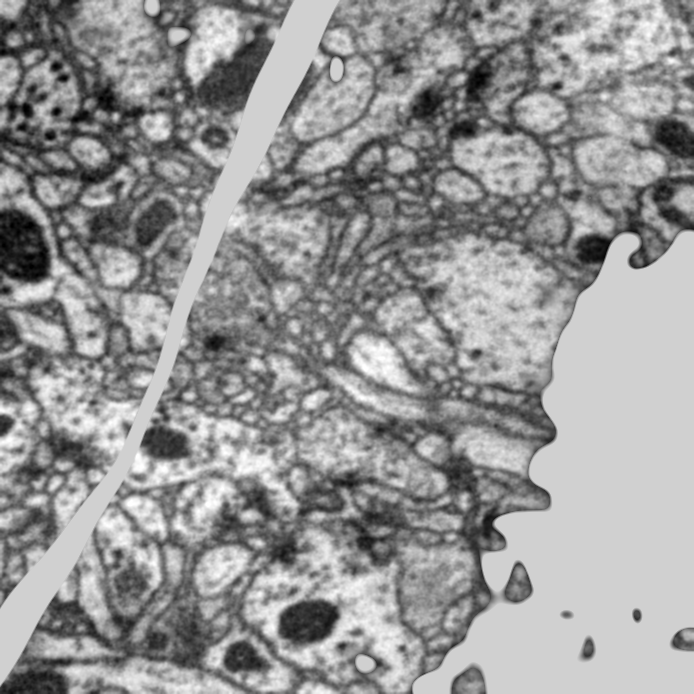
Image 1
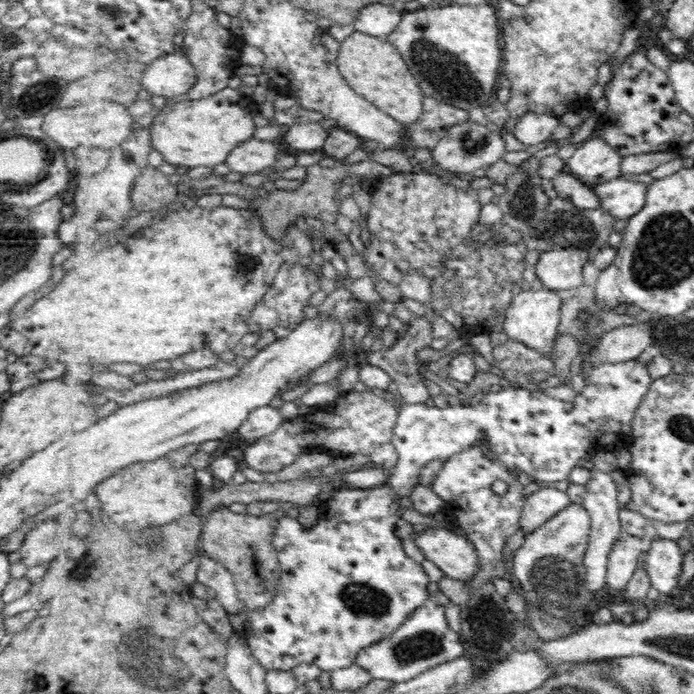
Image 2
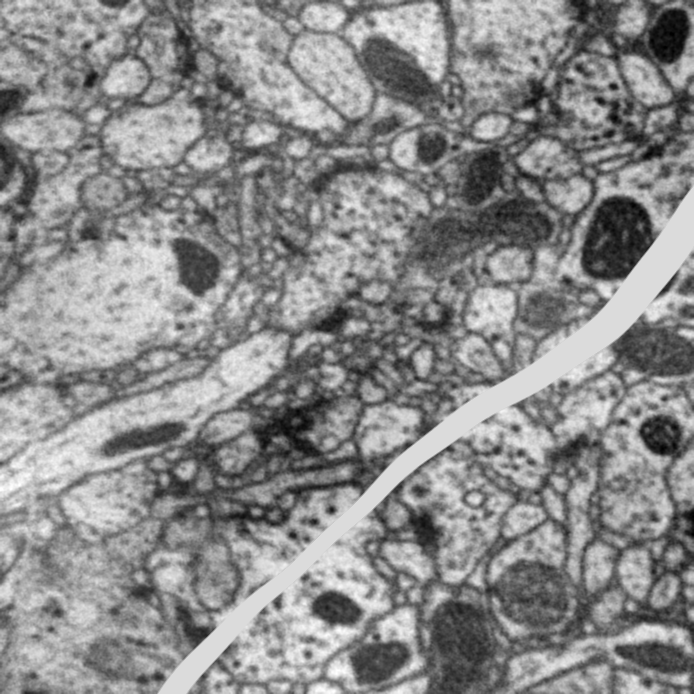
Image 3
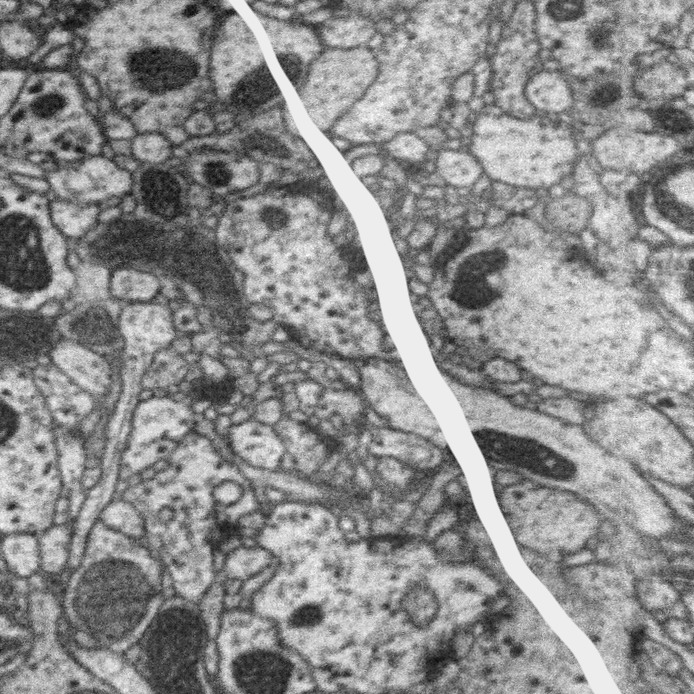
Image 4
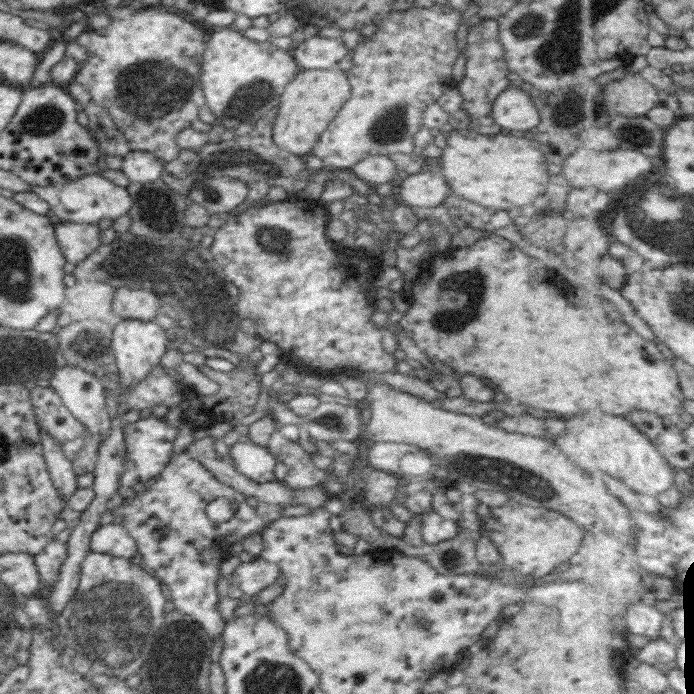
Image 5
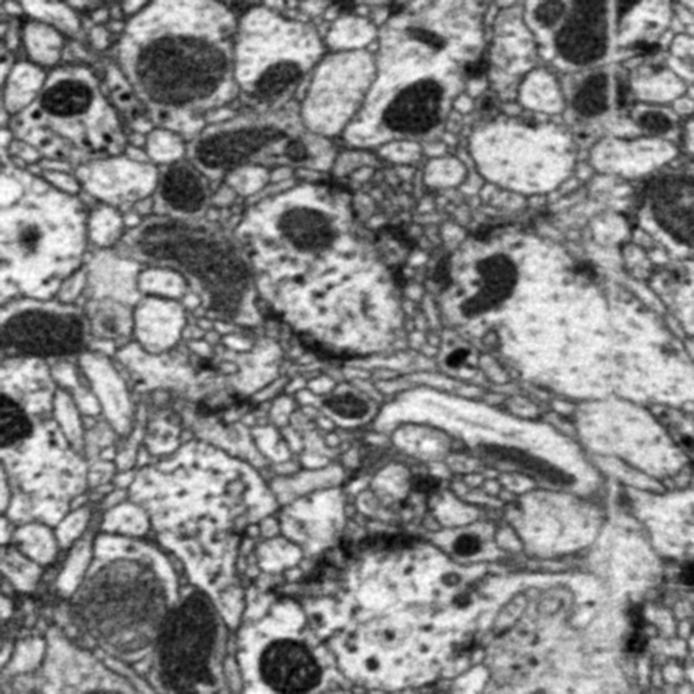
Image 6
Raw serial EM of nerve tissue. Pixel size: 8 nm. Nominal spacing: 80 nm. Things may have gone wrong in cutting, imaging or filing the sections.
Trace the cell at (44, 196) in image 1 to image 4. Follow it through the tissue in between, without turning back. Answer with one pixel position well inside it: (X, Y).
(72, 220)

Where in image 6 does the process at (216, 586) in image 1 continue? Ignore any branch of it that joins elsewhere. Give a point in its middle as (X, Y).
(275, 555)

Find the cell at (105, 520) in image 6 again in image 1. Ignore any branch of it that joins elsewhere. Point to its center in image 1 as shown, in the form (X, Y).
(148, 515)

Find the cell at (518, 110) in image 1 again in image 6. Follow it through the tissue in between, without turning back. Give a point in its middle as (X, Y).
(541, 91)

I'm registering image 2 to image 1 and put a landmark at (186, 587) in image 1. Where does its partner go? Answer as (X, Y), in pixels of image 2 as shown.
(495, 576)

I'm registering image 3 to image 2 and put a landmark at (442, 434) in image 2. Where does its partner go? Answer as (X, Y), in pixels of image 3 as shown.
(404, 432)

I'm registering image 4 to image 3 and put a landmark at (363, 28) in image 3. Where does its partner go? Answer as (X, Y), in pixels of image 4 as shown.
(300, 42)

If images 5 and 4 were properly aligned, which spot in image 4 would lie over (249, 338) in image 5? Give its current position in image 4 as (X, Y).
(257, 323)

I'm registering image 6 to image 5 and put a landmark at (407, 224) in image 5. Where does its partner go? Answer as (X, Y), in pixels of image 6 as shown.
(428, 207)

